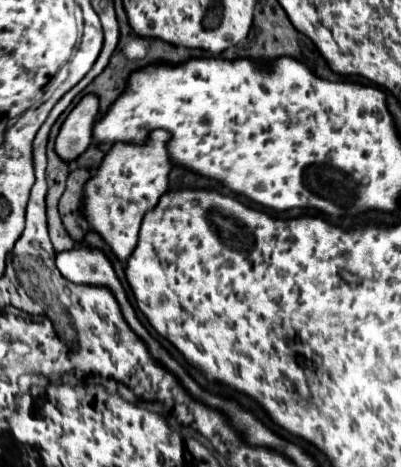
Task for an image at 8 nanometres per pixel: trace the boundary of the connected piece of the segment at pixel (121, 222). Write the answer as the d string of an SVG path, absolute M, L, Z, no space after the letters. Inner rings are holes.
M154 130L150 134L148 144L144 146L122 142L114 144L106 152L96 174L86 184L84 196L86 220L90 228L94 228L110 244L112 252L120 260L128 260L128 256L134 252L144 214L150 212L150 208L154 208L160 196L166 192L168 174L172 170L166 150L166 138L170 138L168 132Z

